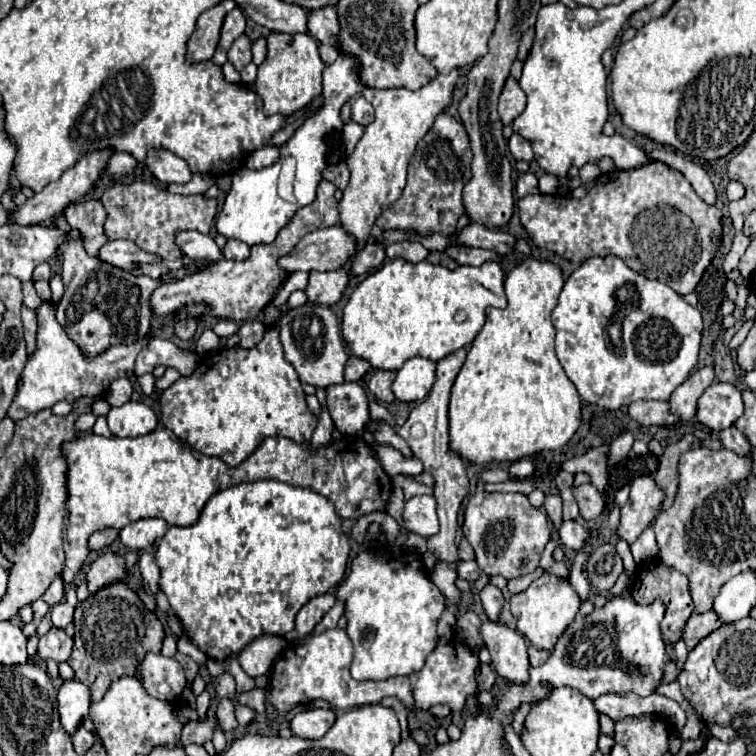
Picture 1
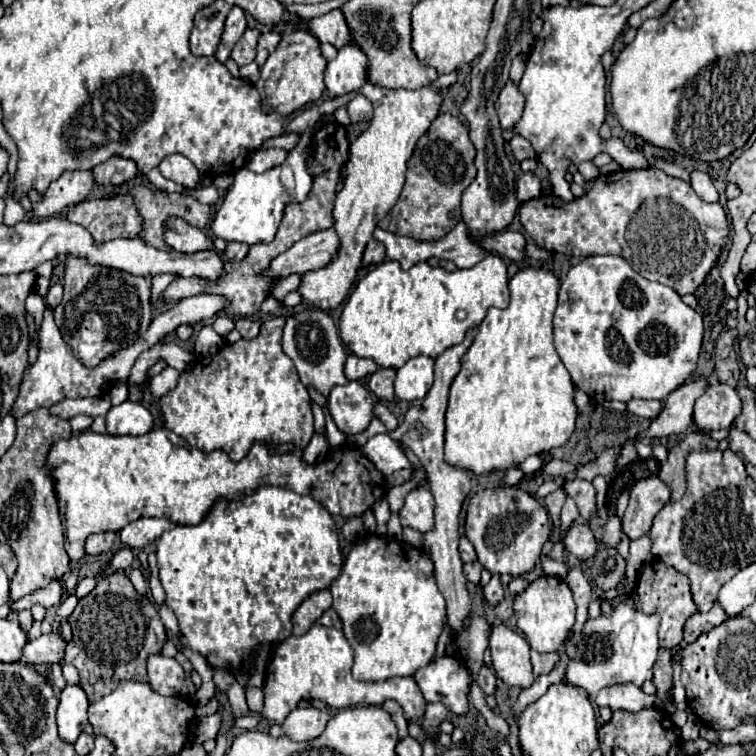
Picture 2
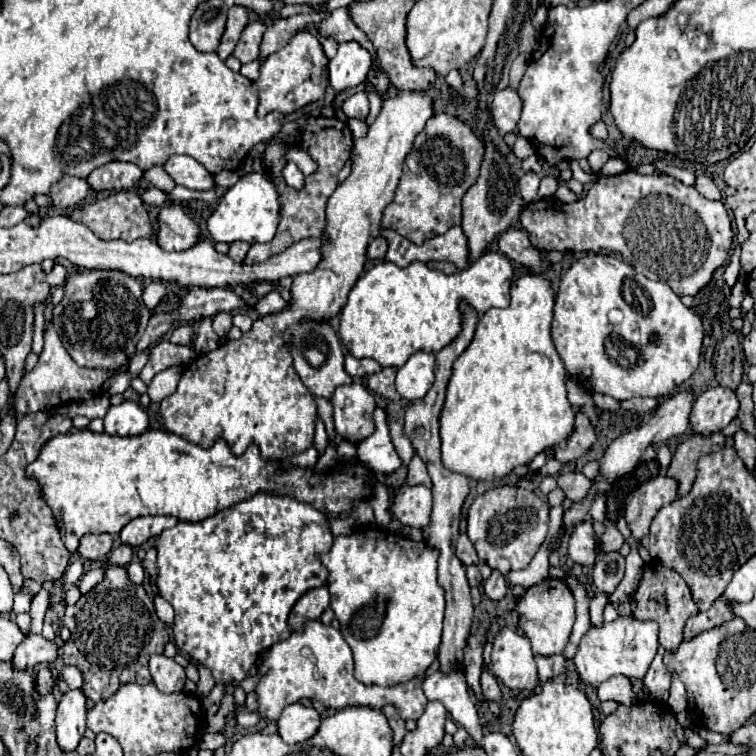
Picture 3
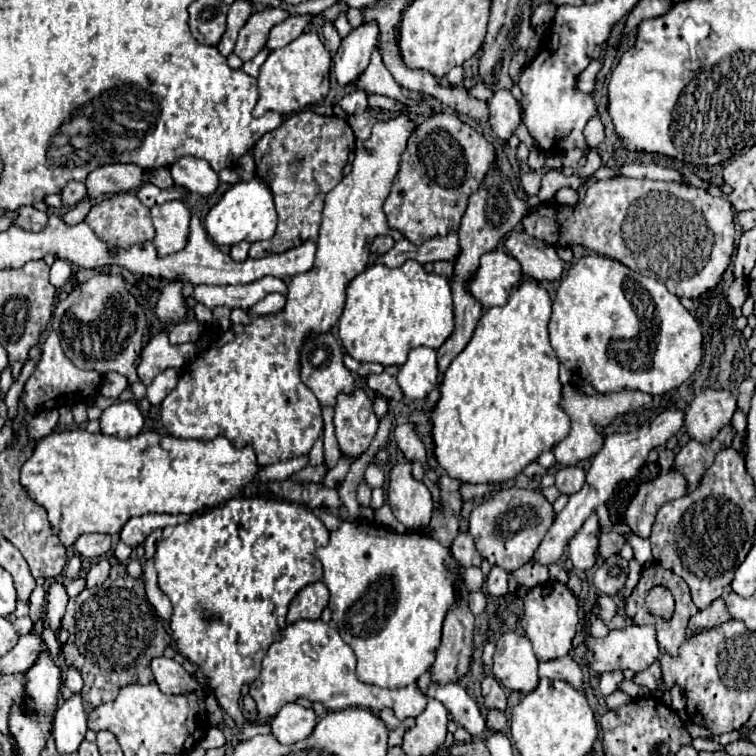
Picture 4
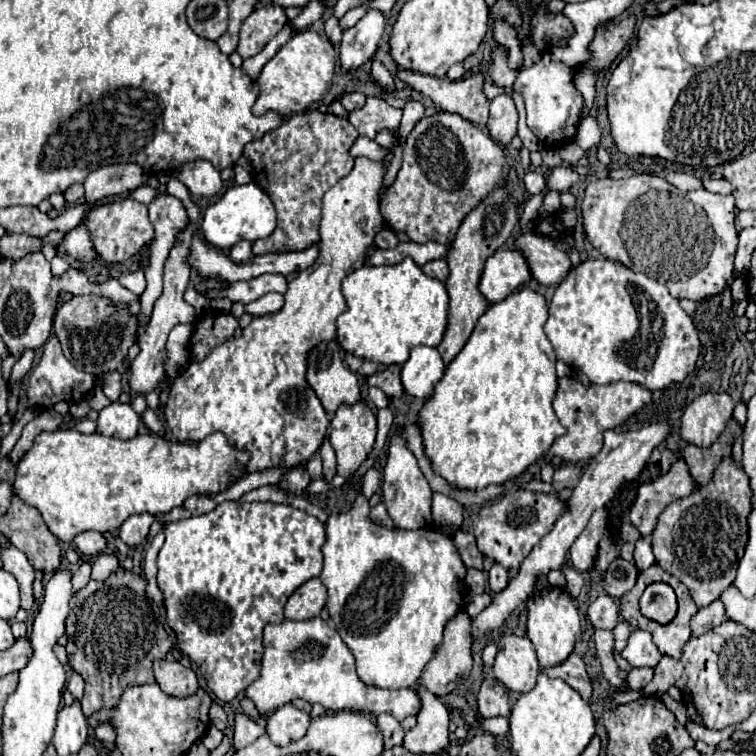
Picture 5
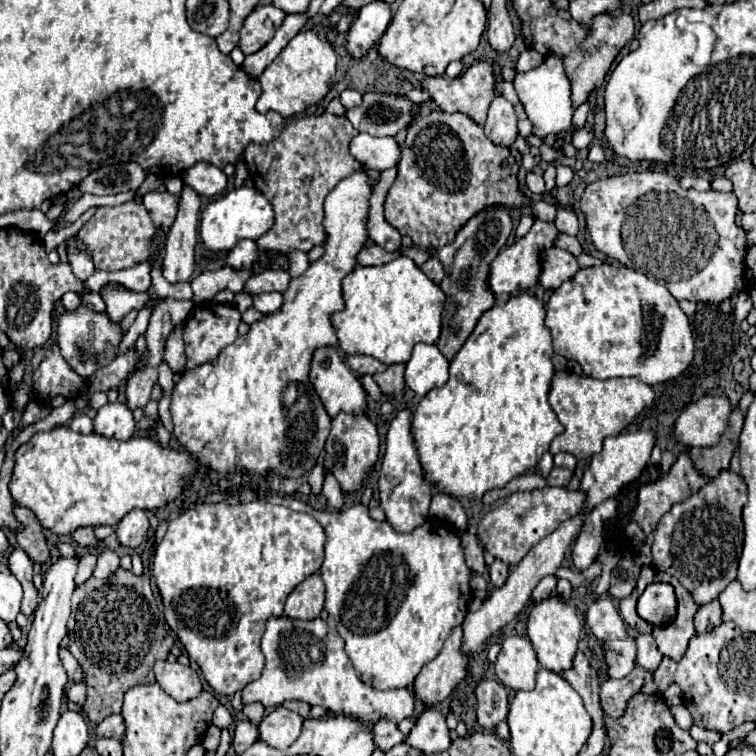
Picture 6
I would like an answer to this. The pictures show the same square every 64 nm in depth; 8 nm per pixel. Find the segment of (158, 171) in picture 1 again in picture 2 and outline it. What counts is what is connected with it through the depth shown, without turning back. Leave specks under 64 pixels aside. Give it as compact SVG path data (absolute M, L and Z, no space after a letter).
M182 154L166 156L158 168L166 178L170 178L186 188L198 188L202 178L204 178L204 174Z

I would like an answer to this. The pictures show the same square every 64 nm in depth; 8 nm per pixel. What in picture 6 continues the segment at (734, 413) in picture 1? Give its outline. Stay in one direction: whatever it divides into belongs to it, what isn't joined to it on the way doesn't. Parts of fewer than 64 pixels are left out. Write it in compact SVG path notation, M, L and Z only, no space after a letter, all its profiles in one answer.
M704 396L678 416L674 438L688 448L716 446L728 426L730 412L732 406L726 396Z

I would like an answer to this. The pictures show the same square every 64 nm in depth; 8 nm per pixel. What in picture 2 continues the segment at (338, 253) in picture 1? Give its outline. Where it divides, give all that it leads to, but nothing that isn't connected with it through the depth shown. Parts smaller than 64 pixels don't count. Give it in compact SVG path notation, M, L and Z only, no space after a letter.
M334 228L310 234L298 240L288 252L282 252L264 270L264 276L276 280L290 274L304 274L308 270L318 270L326 266L338 250L338 236Z

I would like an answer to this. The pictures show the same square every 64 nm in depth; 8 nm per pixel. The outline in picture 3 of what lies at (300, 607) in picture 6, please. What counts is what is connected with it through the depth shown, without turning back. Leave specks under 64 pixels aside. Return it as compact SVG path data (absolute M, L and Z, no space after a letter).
M326 586L308 590L306 594L302 594L298 598L298 602L294 604L294 608L288 616L290 628L300 630L306 620L318 620L320 614L328 608L328 604L330 604L330 594L328 594Z

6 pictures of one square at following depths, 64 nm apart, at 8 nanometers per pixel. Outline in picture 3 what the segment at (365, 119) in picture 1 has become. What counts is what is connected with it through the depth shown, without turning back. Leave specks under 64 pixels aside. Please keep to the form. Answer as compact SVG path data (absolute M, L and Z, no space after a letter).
M356 92L352 94L350 98L346 98L342 104L340 104L342 112L348 116L348 118L366 118L368 116L368 96L366 92Z

